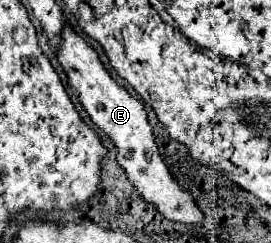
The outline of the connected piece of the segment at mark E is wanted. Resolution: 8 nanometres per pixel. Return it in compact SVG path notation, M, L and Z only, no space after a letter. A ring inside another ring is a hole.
M66 25L66 29L62 33L64 35L62 35L60 49L56 49L58 61L64 67L70 85L78 91L80 103L84 105L90 119L118 147L116 161L126 171L126 177L130 179L134 189L140 193L140 197L144 201L154 205L154 209L162 217L166 217L170 221L176 221L176 223L186 223L186 225L198 225L200 227L204 223L204 215L198 209L198 205L194 203L194 197L178 185L178 181L170 175L166 163L162 161L142 103L136 97L132 97L126 89L122 89L108 75L102 61L98 59L98 53L80 35L76 35L70 25Z

